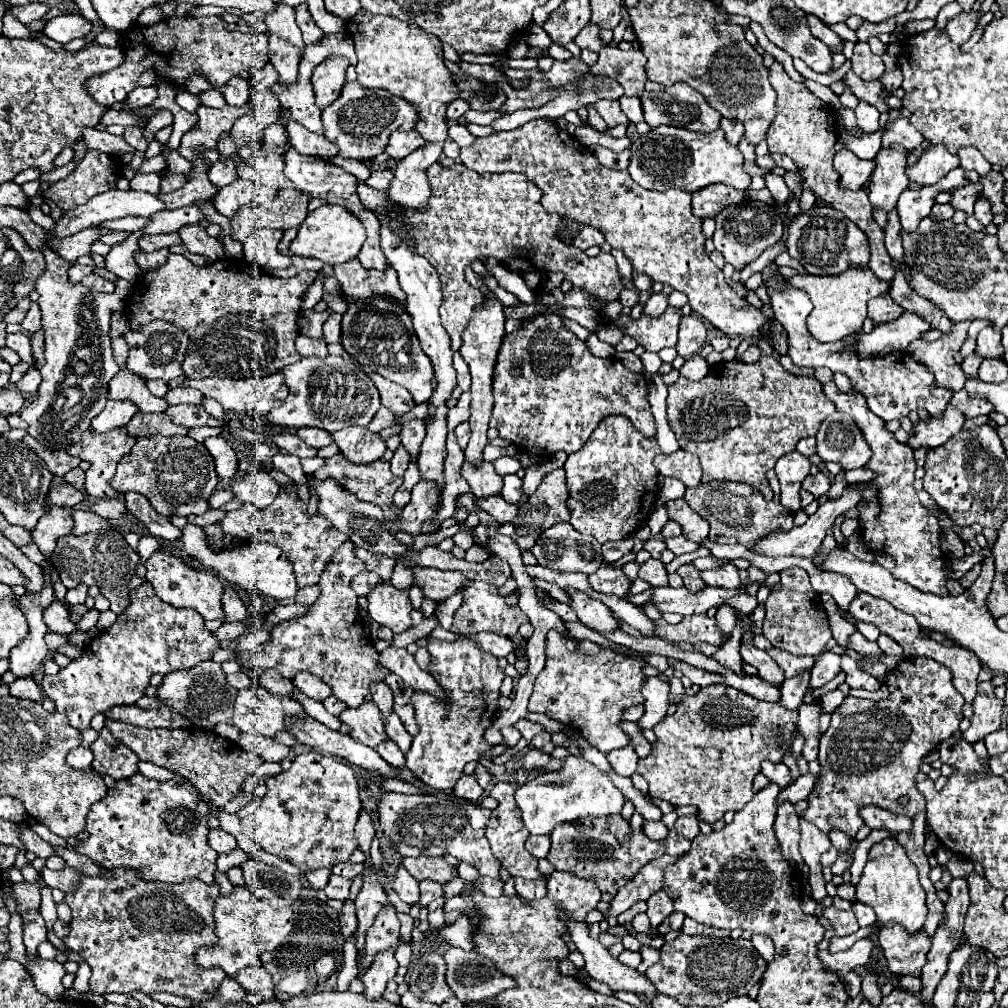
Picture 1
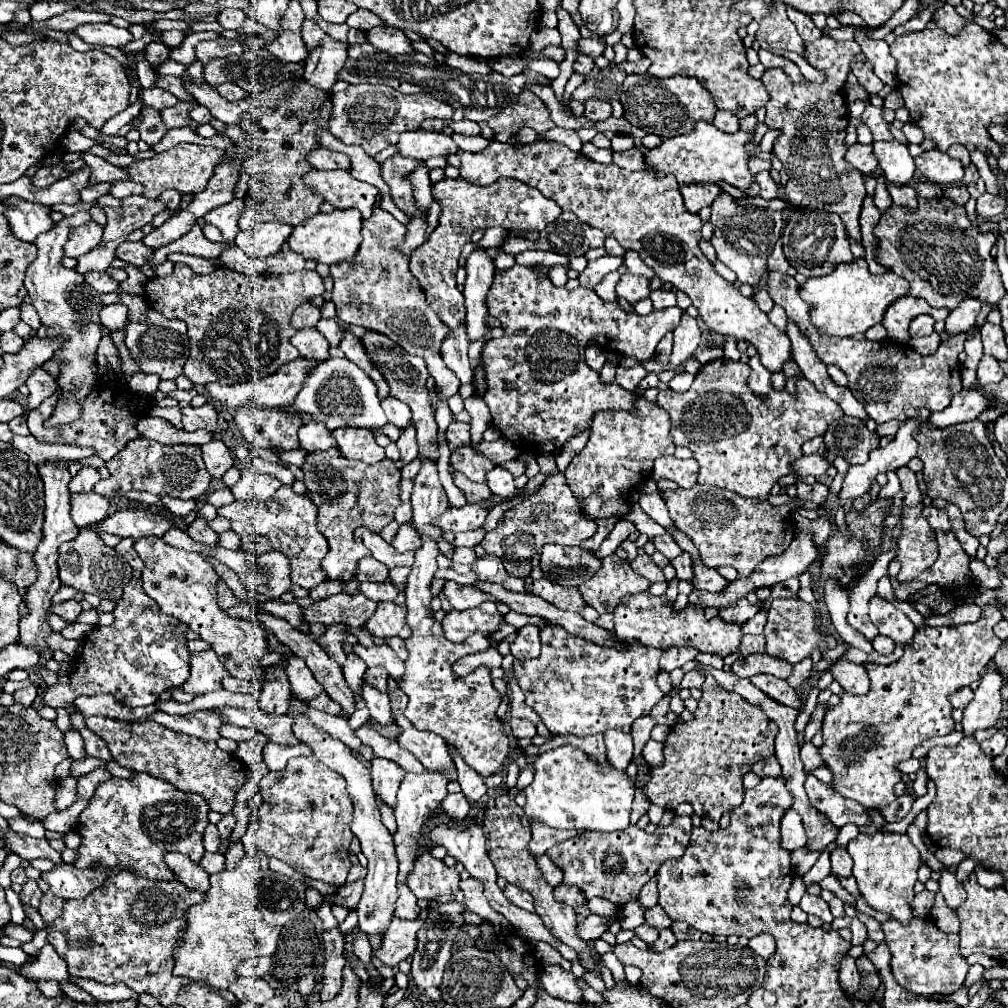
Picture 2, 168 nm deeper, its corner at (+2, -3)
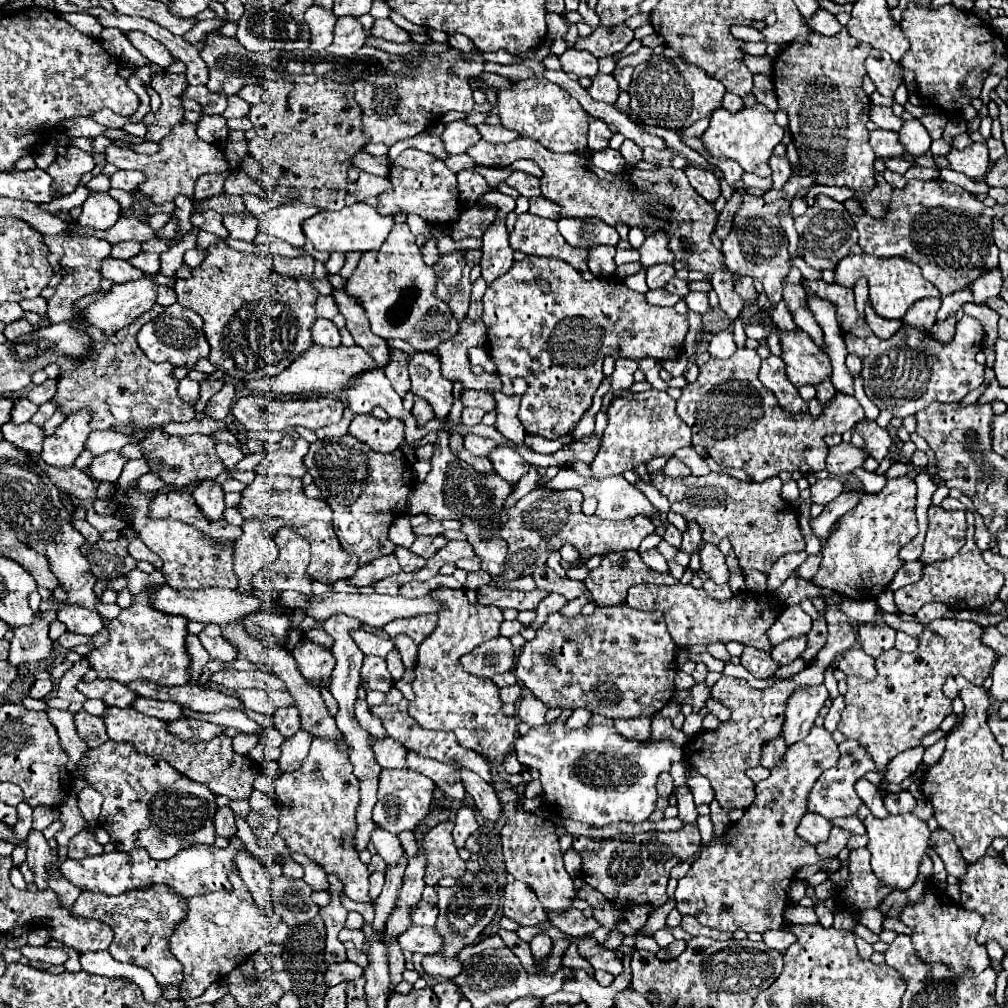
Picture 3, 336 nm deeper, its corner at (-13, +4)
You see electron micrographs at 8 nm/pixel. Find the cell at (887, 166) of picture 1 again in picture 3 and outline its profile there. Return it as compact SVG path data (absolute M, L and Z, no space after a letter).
M918 120L904 122L898 136L900 136L900 144L904 146L906 156L910 156L910 158L924 156L928 152L928 148L930 148L930 142L932 142L928 130Z

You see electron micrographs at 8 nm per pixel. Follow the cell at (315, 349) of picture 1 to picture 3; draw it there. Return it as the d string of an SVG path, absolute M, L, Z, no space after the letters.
M318 318L314 322L314 326L310 328L312 332L312 340L314 344L318 346L324 346L324 348L338 348L340 346L340 334L338 334L338 328L334 326L332 320L326 320L326 318Z

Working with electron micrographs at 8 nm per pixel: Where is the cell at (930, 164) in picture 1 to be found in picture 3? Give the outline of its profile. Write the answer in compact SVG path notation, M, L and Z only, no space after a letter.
M972 144L964 150L952 148L946 154L946 160L948 160L948 168L962 172L970 178L984 178L990 166L986 144Z

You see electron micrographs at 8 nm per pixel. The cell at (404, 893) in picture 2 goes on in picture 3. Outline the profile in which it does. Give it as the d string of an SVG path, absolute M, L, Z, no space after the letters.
M418 902L416 908L412 908L412 922L414 924L424 924L424 926L434 926L438 918L438 906L428 904L428 902Z

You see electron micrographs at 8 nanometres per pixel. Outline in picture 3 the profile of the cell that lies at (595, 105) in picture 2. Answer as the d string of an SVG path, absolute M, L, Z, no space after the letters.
M598 72L594 78L592 78L592 86L588 88L588 94L594 98L594 100L600 100L600 102L606 102L606 104L614 104L618 94L620 94L620 88L618 88L618 82L612 74L602 74Z

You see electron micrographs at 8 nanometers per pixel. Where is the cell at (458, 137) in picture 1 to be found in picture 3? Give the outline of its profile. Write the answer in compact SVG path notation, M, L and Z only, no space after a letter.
M478 124L478 132L480 132L482 140L494 142L494 144L500 144L500 142L512 142L514 138L518 138L518 134L516 134L514 130L508 130L508 128L504 128L502 124L500 124L500 126Z

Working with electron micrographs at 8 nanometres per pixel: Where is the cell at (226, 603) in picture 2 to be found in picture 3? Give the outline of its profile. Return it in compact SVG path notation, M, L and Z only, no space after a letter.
M244 520L242 524L244 536L236 540L236 554L234 554L234 572L238 576L238 590L242 594L252 594L254 588L250 584L252 576L260 570L272 564L278 558L278 546L276 542L264 532L262 524L258 520Z

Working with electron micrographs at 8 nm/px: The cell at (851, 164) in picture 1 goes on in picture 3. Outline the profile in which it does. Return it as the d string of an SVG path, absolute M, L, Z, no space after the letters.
M878 128L878 130L870 132L870 146L872 146L874 154L882 160L904 154L904 148L900 148L900 142L898 142L898 134L890 132L890 130Z

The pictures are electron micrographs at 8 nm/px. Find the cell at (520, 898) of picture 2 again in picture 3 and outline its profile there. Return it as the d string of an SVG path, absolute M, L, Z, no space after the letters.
M512 882L504 888L504 916L516 920L520 926L536 926L544 918L544 906L534 890L524 882Z

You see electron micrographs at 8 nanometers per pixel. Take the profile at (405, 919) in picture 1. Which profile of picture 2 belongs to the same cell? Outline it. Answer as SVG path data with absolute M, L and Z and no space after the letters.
M393 919L389 929L383 935L381 949L375 951L375 957L381 959L385 965L395 967L399 961L413 955L417 945L417 931L421 929L423 921L405 921L405 919Z

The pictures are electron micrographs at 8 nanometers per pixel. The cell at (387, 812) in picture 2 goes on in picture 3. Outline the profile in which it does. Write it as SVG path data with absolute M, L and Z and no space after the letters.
M410 830L401 832L398 837L402 842L405 852L408 857L415 856L418 852L418 846L414 839L413 832Z

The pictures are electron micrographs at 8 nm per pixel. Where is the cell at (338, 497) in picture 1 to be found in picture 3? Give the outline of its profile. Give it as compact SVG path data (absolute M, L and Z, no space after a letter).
M398 546L398 548L394 550L394 556L398 558L398 562L400 562L400 566L402 566L402 570L404 570L404 572L420 570L420 568L426 564L426 560L424 560L424 558L416 556L414 552L410 552L410 550L408 550L408 548L404 548L404 546Z

